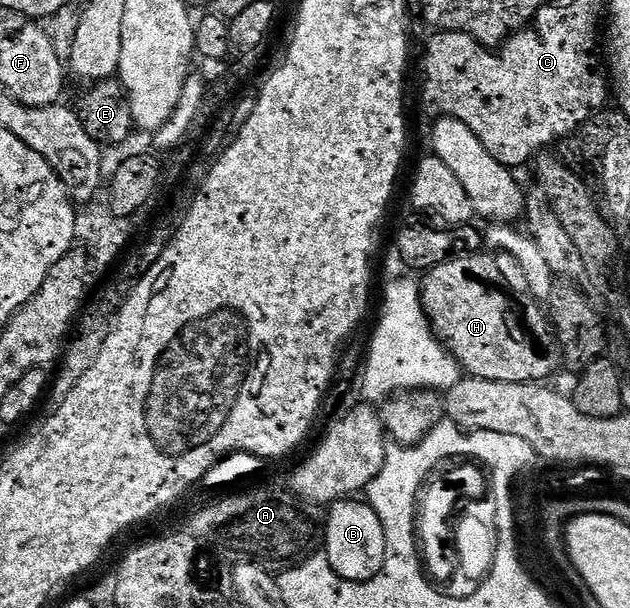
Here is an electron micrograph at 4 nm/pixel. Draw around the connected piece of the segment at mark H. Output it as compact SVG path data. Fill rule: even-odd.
M482 250L458 254L428 269L420 288L429 325L472 379L516 384L548 381L557 364L559 368L562 363L557 334L538 301L509 288L509 280L496 258Z

